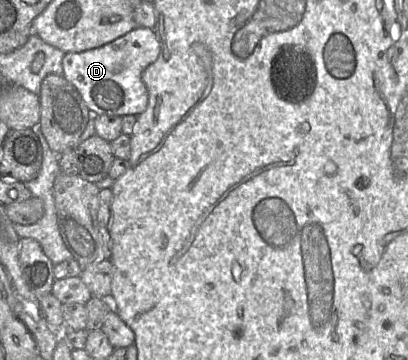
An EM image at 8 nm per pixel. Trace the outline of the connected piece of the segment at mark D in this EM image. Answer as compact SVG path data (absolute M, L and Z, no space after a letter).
M137 26L125 35L97 48L66 52L62 75L78 90L93 115L139 115L148 105L142 72L158 58L160 42L154 28Z

